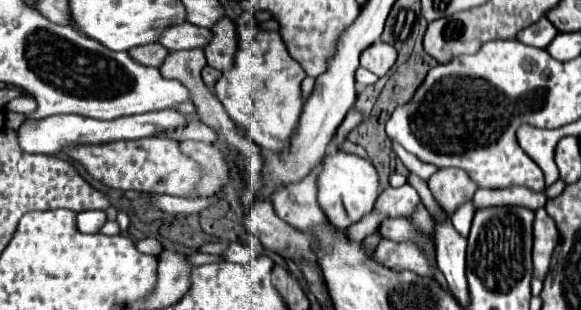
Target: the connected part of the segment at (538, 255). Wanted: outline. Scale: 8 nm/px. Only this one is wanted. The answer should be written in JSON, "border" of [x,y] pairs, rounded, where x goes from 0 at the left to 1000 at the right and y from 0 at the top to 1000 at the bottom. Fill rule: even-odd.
{"border":[[[938,671],[921,677],[921,716],[917,716],[917,865],[924,897],[938,897],[945,871],[948,819],[959,794],[962,748],[952,716],[952,703],[938,684]]]}

